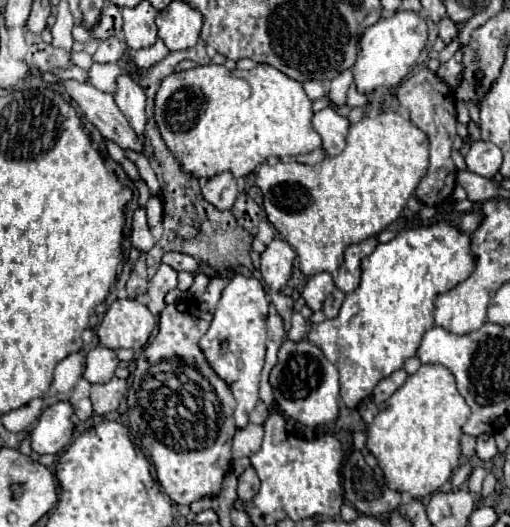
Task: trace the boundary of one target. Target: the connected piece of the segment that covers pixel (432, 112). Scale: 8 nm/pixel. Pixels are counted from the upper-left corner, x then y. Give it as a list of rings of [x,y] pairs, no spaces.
[[[422,68],[398,86],[398,102],[410,110],[410,120],[430,138],[430,168],[428,176],[416,188],[416,198],[426,206],[440,206],[452,196],[456,186],[456,166],[450,156],[452,142],[456,138],[456,106],[452,90],[434,72]]]

